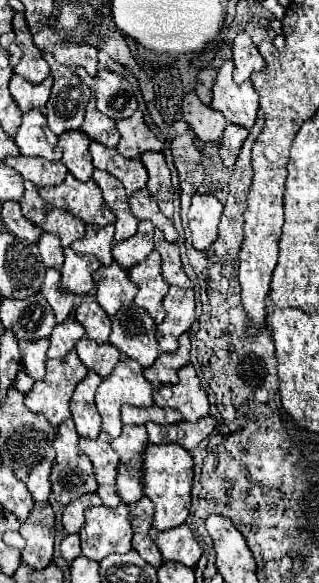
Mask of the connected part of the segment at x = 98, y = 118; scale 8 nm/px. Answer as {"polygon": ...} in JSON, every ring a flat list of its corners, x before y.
{"polygon":[[91,97,87,103,87,113,85,113,85,121,79,127,83,133,89,135,89,139,103,143,105,147,115,147,119,143,119,131,115,127,115,121,109,119,107,115,103,115,97,107,95,107,95,99]]}

